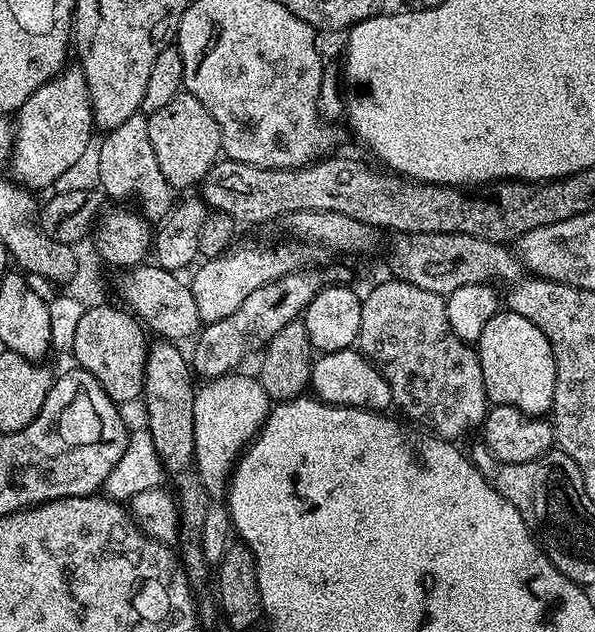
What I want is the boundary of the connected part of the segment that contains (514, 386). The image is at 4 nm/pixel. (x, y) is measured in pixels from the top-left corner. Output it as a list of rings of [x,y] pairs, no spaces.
[[[497,310],[480,334],[478,354],[482,381],[489,400],[496,405],[510,405],[524,415],[544,417],[552,410],[556,388],[556,358],[546,341],[546,333],[518,313]]]

